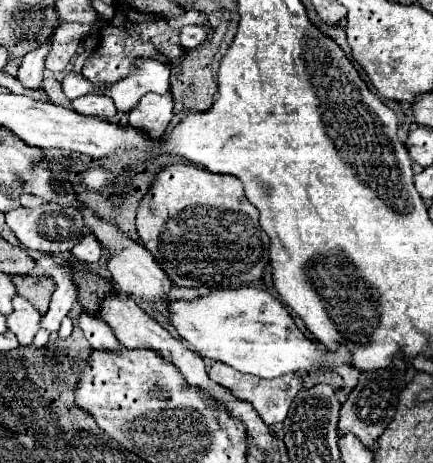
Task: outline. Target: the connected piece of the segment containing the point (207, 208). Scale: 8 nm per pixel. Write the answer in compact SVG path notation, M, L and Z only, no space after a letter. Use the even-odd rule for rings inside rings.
M170 165L142 197L136 217L138 235L170 281L178 287L238 289L262 277L268 265L268 235L258 223L258 209L246 199L242 183L230 175L216 175L194 165Z

